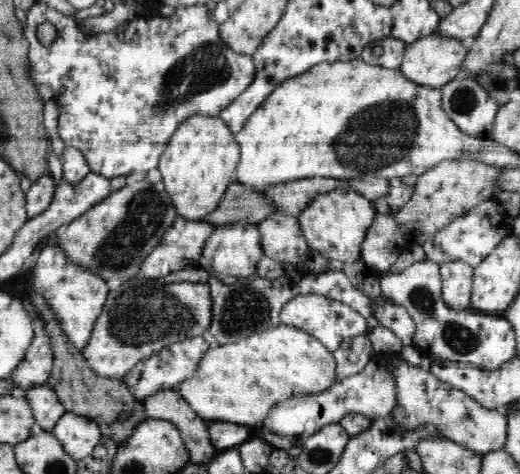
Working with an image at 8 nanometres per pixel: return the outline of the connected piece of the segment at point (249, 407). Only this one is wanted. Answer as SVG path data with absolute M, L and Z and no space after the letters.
M283 324L234 342L232 345L218 345L209 348L199 364L199 370L191 380L175 386L183 394L185 402L197 416L207 421L241 423L254 426L261 423L269 414L291 397L315 396L337 384L336 359L328 349L313 335L303 329Z

